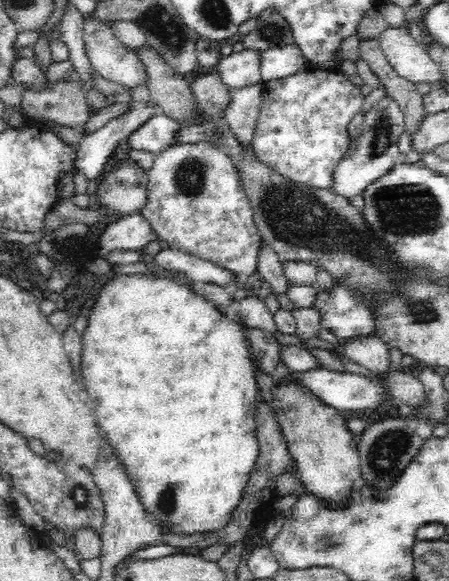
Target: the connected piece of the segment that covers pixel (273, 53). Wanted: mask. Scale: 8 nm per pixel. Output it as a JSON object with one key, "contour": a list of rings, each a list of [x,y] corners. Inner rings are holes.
{"contour":[[[296,43],[264,49],[260,55],[260,72],[263,82],[283,79],[298,71],[308,69],[308,59]]]}

